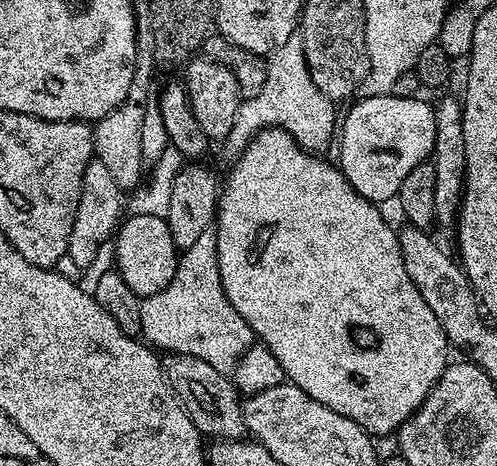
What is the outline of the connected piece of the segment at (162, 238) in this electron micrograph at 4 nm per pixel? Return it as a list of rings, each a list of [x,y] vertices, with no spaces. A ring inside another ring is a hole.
[[[130,215],[118,227],[115,233],[117,246],[116,271],[121,273],[123,282],[135,290],[135,294],[142,298],[163,290],[171,282],[171,278],[177,269],[179,250],[171,238],[169,223],[164,216]]]

